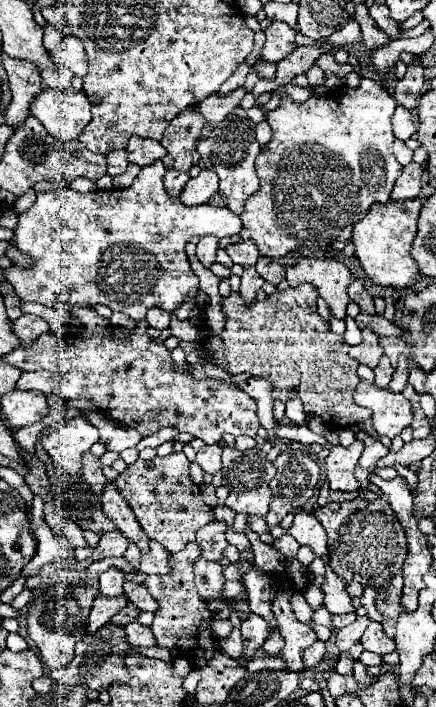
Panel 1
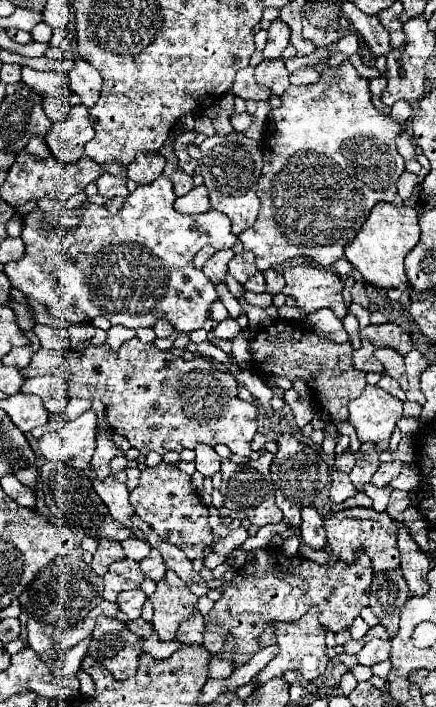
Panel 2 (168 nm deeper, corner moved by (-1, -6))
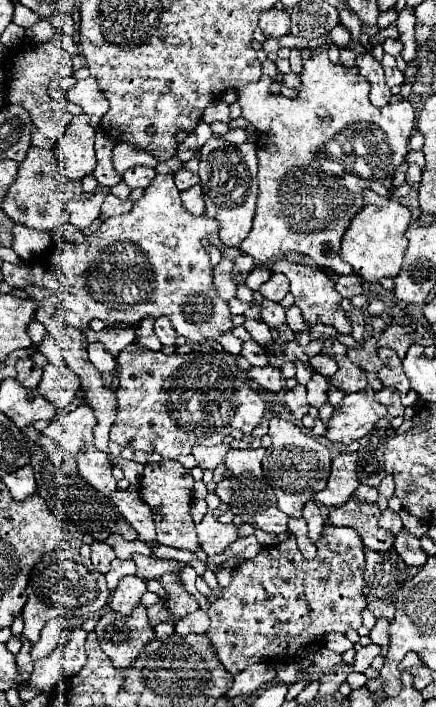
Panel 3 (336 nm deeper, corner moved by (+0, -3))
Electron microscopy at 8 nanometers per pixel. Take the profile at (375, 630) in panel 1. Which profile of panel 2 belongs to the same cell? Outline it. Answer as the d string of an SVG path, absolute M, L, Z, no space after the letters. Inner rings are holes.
M373 638L373 640L369 640L369 642L361 648L361 652L357 654L357 660L359 660L359 664L375 666L375 664L387 660L387 658L389 658L389 652L391 652L389 640Z

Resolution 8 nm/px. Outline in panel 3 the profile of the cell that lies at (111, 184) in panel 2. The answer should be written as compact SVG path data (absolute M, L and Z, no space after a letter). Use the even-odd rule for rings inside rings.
M98 187L94 193L82 193L80 199L68 201L68 213L70 213L70 223L76 225L80 231L92 225L92 221L100 215L100 207L104 203L104 197L110 193L106 187Z

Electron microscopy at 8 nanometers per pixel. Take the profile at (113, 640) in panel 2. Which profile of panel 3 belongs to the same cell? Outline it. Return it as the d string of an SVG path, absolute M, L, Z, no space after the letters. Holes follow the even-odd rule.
M138 605L132 615L120 615L116 611L102 615L96 633L102 651L116 667L128 667L140 649L154 639L154 627L150 625L144 605Z

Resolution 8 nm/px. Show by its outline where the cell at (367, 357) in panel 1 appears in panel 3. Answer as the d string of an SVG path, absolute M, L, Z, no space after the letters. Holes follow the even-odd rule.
M368 337L368 339L364 341L364 347L362 347L362 349L356 349L356 351L350 349L350 351L348 351L348 357L350 357L352 363L356 363L360 369L378 373L380 367L382 367L382 363L380 363L376 351L378 351L376 337Z

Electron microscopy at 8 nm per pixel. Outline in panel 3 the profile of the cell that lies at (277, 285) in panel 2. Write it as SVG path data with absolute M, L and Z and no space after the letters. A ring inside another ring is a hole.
M276 273L276 275L272 275L258 291L262 293L262 297L264 299L270 299L270 301L276 301L276 303L280 303L284 297L286 297L286 293L290 291L288 289L290 287L290 283L288 283L288 279L284 277L284 275L280 275L280 273Z

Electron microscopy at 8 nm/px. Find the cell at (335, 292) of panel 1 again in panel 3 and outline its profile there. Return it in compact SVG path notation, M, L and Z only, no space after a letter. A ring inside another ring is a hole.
M278 259L272 265L272 271L274 273L284 273L290 279L290 293L294 295L296 307L300 307L300 311L302 311L302 315L308 323L312 323L312 325L314 323L324 323L324 325L334 327L338 333L350 333L352 331L352 327L346 321L344 311L340 307L342 295L336 293L334 281L322 269L312 269L312 267L304 267L304 265L298 265L298 263L290 263L286 259Z

